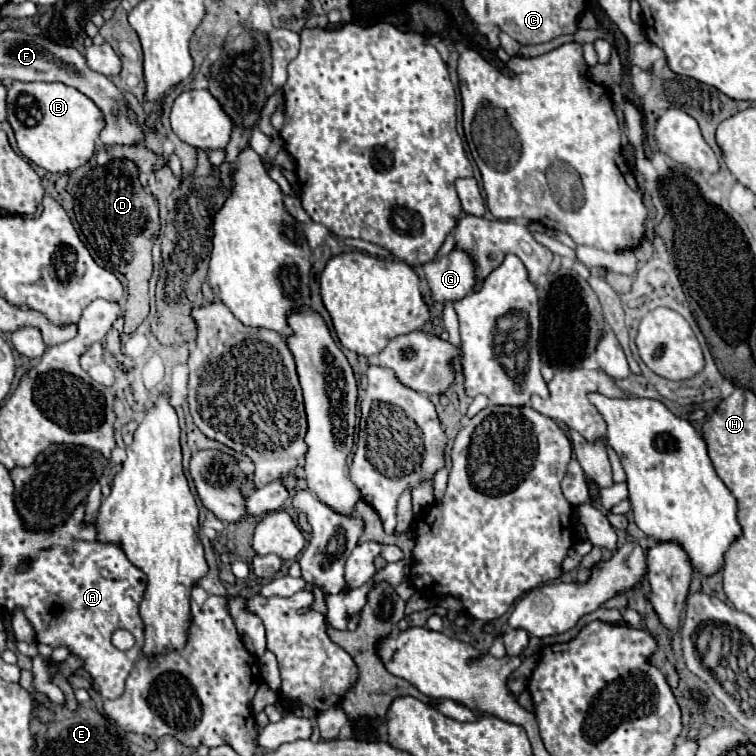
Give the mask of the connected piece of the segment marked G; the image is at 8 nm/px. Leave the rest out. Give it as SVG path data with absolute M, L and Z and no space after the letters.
M452 250L448 256L426 264L424 272L432 300L440 304L462 300L476 284L476 278L472 276L472 260L460 250Z

